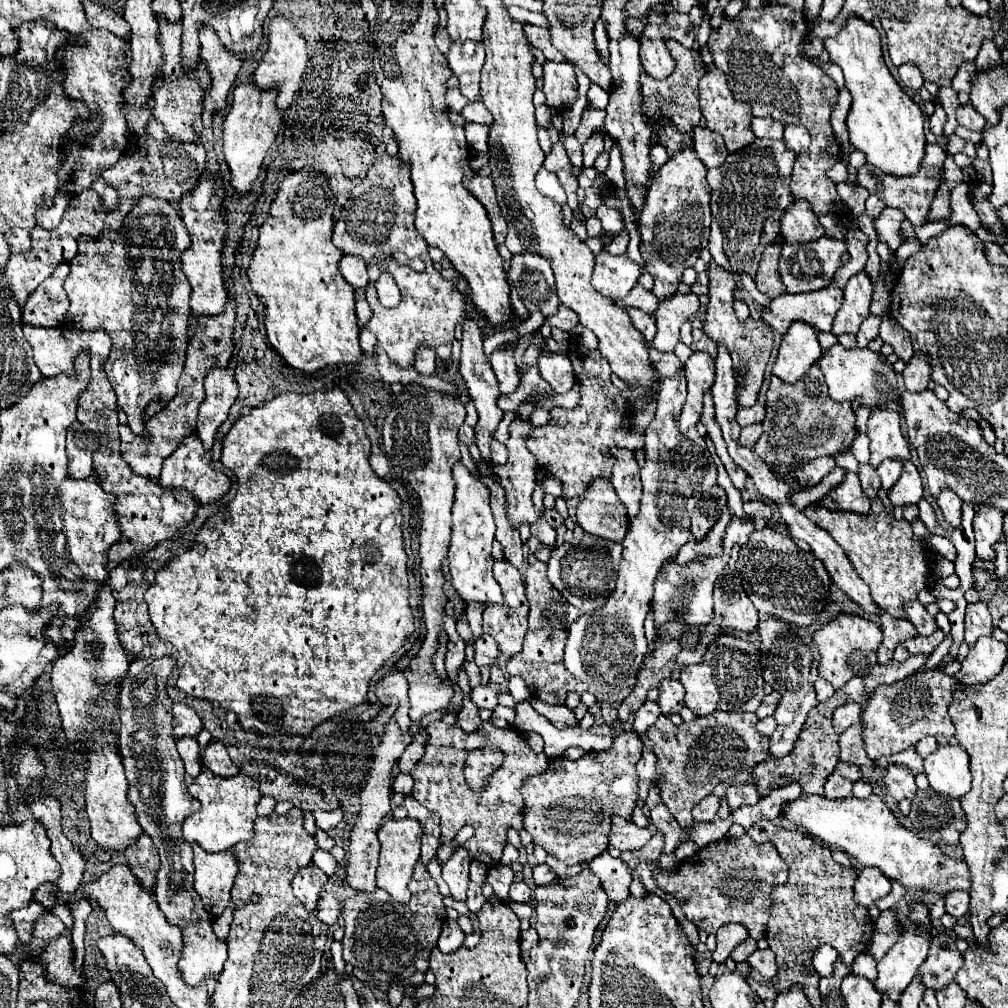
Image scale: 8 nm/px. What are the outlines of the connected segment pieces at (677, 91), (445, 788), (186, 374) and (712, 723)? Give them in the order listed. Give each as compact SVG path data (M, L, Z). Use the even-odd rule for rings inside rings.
M668 41L668 51L676 59L676 71L668 79L652 79L648 73L642 73L642 91L644 91L644 111L648 115L648 121L656 129L656 117L664 115L670 119L672 125L676 125L680 131L690 131L698 125L702 113L698 105L698 81L706 73L699 51L686 49L678 41Z
M434 721L428 727L428 735L430 737L428 737L424 759L410 773L414 779L412 797L440 817L442 845L454 841L454 837L464 825L472 825L474 837L464 841L460 847L468 851L470 861L478 861L486 867L500 865L510 821L516 813L522 813L522 807L524 807L520 787L526 777L540 775L546 771L548 757L544 753L534 753L516 729L500 729L500 727L494 727L490 721L482 723L480 729L470 735L460 731L458 725L448 727L444 721ZM484 745L500 747L506 757L504 757L504 765L488 779L486 789L482 793L474 793L468 789L462 773L464 759L468 751L472 751L472 747L484 747Z
M230 297L228 307L216 317L196 317L190 313L190 325L188 325L188 349L186 349L186 363L184 371L180 375L178 393L176 397L166 405L166 411L154 415L146 427L148 427L148 439L140 439L140 435L134 435L128 425L120 425L120 441L122 441L122 459L144 477L158 477L162 471L164 457L172 455L178 447L180 439L188 433L196 431L196 417L198 417L198 405L204 399L204 377L212 367L226 367L232 357L232 331L234 331L234 317L236 317L236 301Z
M714 711L712 715L682 725L672 725L670 719L662 715L652 727L648 727L646 737L654 743L654 753L658 757L656 785L660 787L660 803L668 807L682 829L694 825L692 807L710 795L718 783L768 757L770 739L756 731L756 723L758 717L754 713Z

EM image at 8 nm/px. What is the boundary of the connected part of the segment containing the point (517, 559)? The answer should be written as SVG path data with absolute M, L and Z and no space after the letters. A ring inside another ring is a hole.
M478 468L477 470L481 481L492 491L492 513L494 513L494 521L496 521L496 541L500 541L504 547L504 559L520 569L524 565L524 551L522 551L520 533L510 525L508 515L506 515L504 489L500 487L500 483L492 482Z

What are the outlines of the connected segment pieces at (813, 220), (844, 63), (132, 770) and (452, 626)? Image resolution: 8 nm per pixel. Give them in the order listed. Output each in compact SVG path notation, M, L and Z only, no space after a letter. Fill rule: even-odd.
M796 201L782 217L780 235L786 243L804 243L824 237L824 227L808 201Z
M848 19L844 29L834 39L824 39L824 49L830 53L830 59L840 65L846 87L852 93L852 109L848 113L848 131L850 143L854 149L866 155L868 165L880 169L886 175L910 175L920 169L924 159L924 115L920 107L902 91L902 87L890 75L880 47L878 31L862 21Z
M150 657L150 659L134 659L128 667L128 673L122 681L122 691L120 691L120 713L122 713L122 727L120 727L120 755L122 763L126 769L126 779L128 779L128 801L136 809L136 819L144 833L148 833L158 849L160 855L160 871L158 879L154 885L154 895L158 901L160 911L166 915L170 925L180 925L182 935L184 935L184 951L180 959L180 971L182 979L188 985L198 985L206 977L214 977L222 971L222 965L226 961L226 943L218 941L214 931L212 931L212 917L204 911L200 895L192 887L192 847L182 835L182 823L188 815L198 811L200 803L188 793L188 787L184 783L184 763L176 751L176 741L172 735L172 699L166 693L166 681L170 677L170 657Z
M446 615L444 629L446 629L446 635L448 635L448 651L446 651L444 667L446 667L450 683L456 685L458 671L462 669L462 663L464 663L464 639L456 631L456 621L452 617L448 617L448 615Z

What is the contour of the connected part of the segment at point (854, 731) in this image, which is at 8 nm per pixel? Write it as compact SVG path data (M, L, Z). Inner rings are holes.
M856 723L854 727L850 727L848 731L844 731L840 735L840 763L848 763L848 765L858 765L858 767L866 767L866 765L875 766L873 760L866 757L866 751L862 747L862 727L860 723Z

